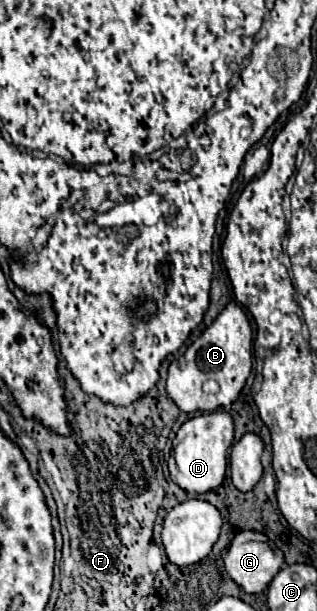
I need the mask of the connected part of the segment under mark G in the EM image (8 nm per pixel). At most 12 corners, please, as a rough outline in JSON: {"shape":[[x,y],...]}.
{"shape":[[241,531],[225,555],[229,577],[261,593],[285,559],[259,531]]}

